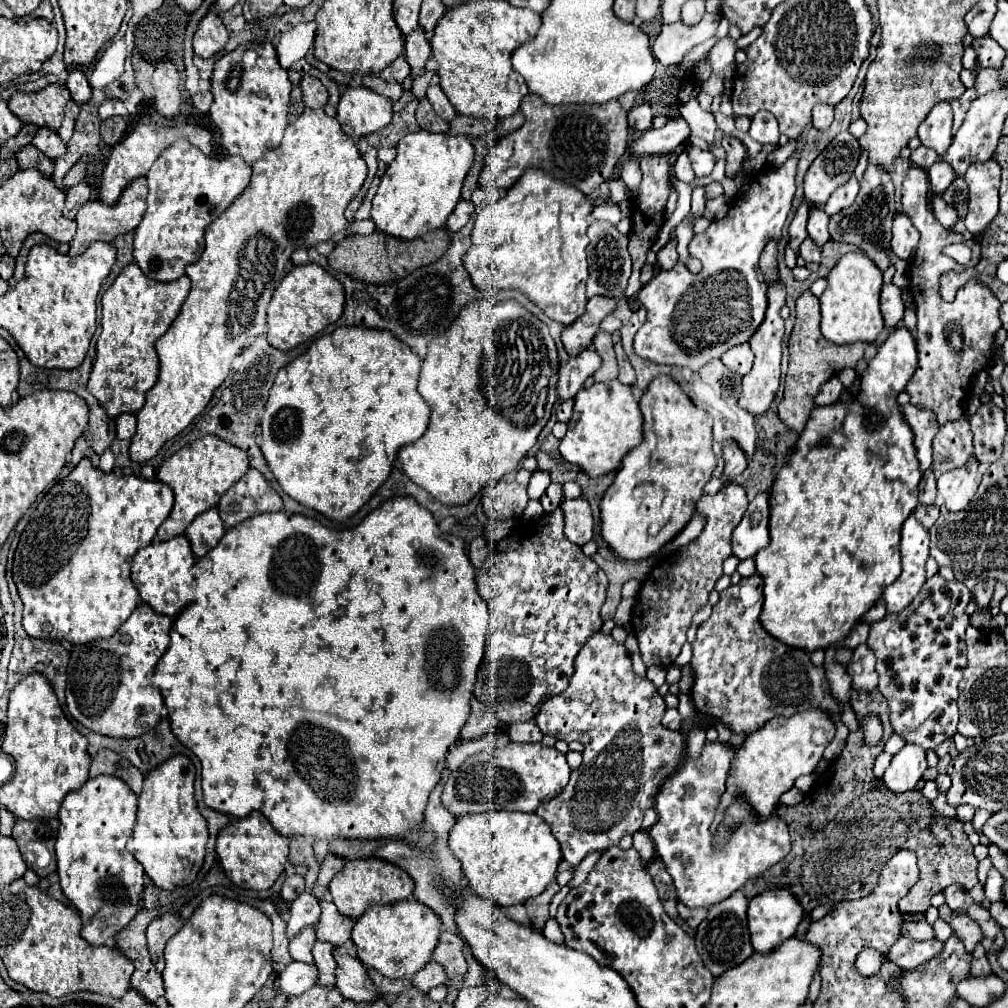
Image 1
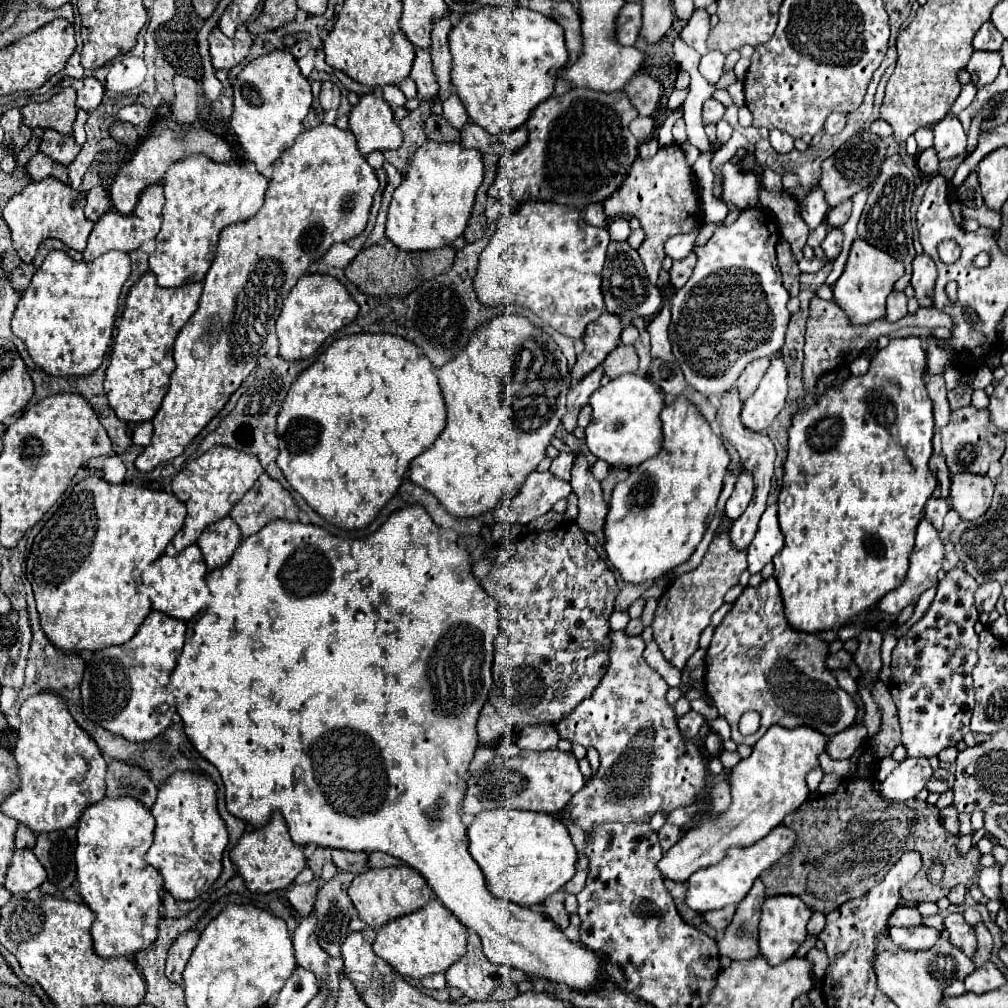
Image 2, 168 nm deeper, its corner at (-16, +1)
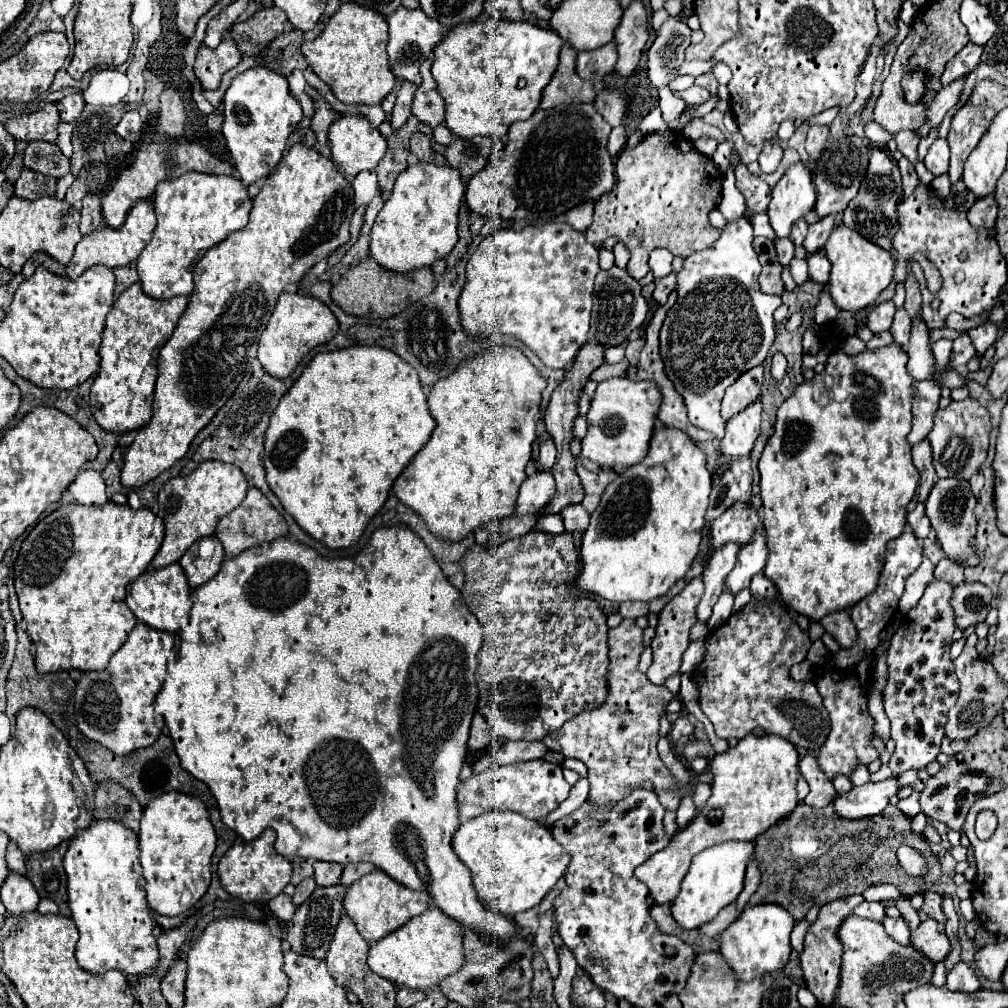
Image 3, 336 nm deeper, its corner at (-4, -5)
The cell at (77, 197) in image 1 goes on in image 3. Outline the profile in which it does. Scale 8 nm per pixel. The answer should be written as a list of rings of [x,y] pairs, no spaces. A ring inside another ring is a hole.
[[[88,194],[82,200],[82,220],[80,220],[80,232],[88,234],[102,226],[102,208],[100,198],[96,194]]]

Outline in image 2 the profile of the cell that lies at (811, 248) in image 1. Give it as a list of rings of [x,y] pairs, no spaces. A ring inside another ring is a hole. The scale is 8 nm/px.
[[[820,224],[816,230],[810,230],[810,234],[808,234],[808,246],[812,246],[812,248],[816,248],[816,246],[820,246],[822,244],[822,240],[826,238],[826,232],[828,232],[828,228],[826,228],[826,224]]]

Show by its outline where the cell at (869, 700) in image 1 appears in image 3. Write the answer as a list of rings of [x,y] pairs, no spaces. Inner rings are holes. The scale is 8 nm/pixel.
[[[800,802],[792,814],[770,826],[756,838],[756,862],[762,872],[760,888],[750,898],[750,904],[782,904],[794,920],[802,920],[812,906],[824,906],[828,902],[862,894],[870,886],[894,884],[904,896],[922,894],[942,878],[940,860],[932,854],[928,842],[914,834],[910,828],[910,816],[896,804],[890,804],[882,814],[844,820],[834,812],[834,802],[824,808],[814,808]],[[908,844],[920,850],[930,866],[930,880],[918,882],[910,878],[896,860],[896,850]]]

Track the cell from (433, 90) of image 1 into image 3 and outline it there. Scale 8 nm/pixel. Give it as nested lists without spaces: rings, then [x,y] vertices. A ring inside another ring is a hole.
[[[438,124],[438,126],[434,128],[434,140],[436,140],[438,144],[444,144],[444,146],[448,146],[448,144],[452,142],[452,132],[448,130],[446,124]]]

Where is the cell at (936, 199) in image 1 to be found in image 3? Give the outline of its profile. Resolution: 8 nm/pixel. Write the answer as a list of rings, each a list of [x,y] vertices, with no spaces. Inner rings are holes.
[[[986,196],[986,198],[980,198],[968,210],[968,222],[972,224],[972,228],[990,230],[996,224],[996,214],[998,214],[998,208],[996,208],[996,202],[994,202],[994,196]]]

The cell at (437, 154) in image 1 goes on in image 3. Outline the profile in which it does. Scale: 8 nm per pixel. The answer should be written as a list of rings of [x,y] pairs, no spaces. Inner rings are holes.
[[[430,162],[410,164],[396,180],[394,190],[376,216],[372,226],[370,256],[384,268],[408,272],[420,266],[430,266],[438,258],[446,258],[458,242],[458,210],[464,200],[464,180],[460,170]]]

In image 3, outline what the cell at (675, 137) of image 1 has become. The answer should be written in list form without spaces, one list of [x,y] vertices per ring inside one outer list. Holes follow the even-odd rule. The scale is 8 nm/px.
[[[692,86],[684,92],[676,92],[678,98],[682,98],[688,106],[702,106],[704,102],[710,100],[710,92],[706,88],[700,88],[700,86]]]

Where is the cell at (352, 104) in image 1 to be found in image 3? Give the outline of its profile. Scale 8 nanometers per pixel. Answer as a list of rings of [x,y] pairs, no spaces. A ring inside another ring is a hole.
[[[344,114],[344,116],[340,116],[330,126],[328,140],[332,142],[332,160],[338,164],[338,168],[344,172],[346,178],[352,178],[362,170],[374,170],[376,164],[384,158],[384,154],[388,150],[386,138],[362,114]]]

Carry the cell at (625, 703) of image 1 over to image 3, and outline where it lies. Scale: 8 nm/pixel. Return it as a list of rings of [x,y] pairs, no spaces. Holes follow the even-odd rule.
[[[622,620],[620,626],[608,632],[608,648],[610,666],[606,700],[588,712],[580,712],[580,716],[568,720],[564,728],[550,732],[542,742],[548,750],[560,752],[564,758],[578,758],[586,764],[590,782],[586,802],[592,806],[612,810],[614,804],[632,794],[634,784],[648,784],[654,790],[680,790],[680,798],[690,796],[692,784],[680,786],[656,752],[656,742],[660,738],[658,720],[674,694],[666,686],[654,686],[646,674],[638,672],[642,630],[634,620]]]

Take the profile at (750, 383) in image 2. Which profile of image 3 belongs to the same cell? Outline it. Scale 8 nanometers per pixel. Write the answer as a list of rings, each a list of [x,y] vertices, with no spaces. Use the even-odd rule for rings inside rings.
[[[756,366],[748,372],[744,372],[744,376],[740,376],[740,380],[736,380],[732,386],[726,388],[724,400],[722,400],[722,418],[728,420],[732,418],[736,412],[740,412],[742,408],[746,408],[748,404],[752,404],[752,400],[760,398],[760,388],[762,388],[762,366]]]

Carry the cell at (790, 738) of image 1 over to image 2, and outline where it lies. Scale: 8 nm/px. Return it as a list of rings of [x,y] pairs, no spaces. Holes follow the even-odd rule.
[[[770,726],[752,746],[752,754],[730,770],[728,780],[732,802],[728,810],[712,814],[690,828],[658,862],[662,876],[674,882],[686,882],[696,870],[720,862],[728,846],[750,846],[782,824],[784,816],[800,808],[808,798],[810,790],[806,774],[818,766],[818,754],[826,750],[826,742],[828,738],[816,734],[812,728],[800,726],[796,730],[788,730],[782,726]]]

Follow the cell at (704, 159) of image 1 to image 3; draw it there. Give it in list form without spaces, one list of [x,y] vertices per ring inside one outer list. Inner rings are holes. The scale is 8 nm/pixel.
[[[758,212],[758,214],[754,214],[752,218],[750,218],[750,222],[752,222],[752,226],[754,226],[754,236],[764,236],[764,238],[768,238],[768,240],[776,240],[776,234],[774,234],[774,230],[772,230],[772,226],[768,224],[768,216],[766,216],[766,212]]]

